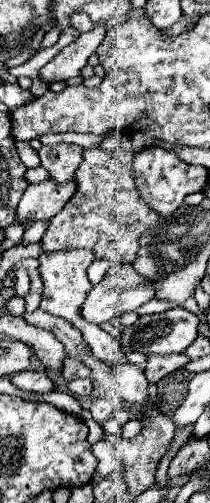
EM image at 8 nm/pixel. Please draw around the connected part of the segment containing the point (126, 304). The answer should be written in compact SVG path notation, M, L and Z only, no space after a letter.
M111 266L109 274L97 286L93 286L93 290L89 292L85 304L81 306L81 314L89 322L103 324L103 322L111 320L113 316L137 310L139 306L147 304L153 298L155 298L155 284L151 280L145 280L143 276L139 276L133 270L133 266L115 266L115 268Z

